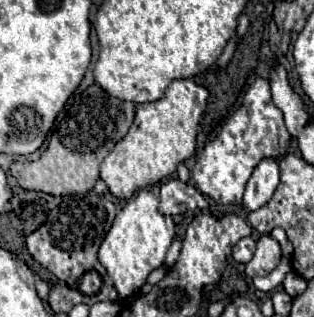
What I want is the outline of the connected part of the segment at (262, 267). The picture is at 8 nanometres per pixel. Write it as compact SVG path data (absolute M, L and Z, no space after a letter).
M263 234L257 240L257 250L255 256L251 258L251 262L245 266L245 274L247 276L267 276L269 272L273 272L277 268L281 260L281 246L277 240L273 240L271 236Z

